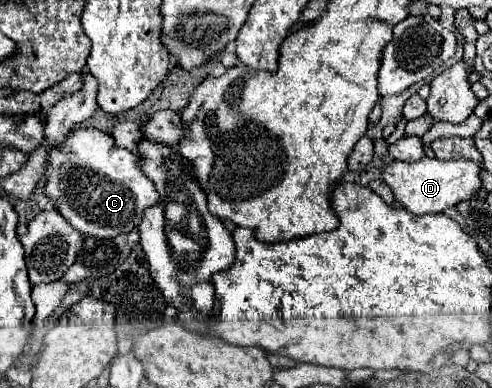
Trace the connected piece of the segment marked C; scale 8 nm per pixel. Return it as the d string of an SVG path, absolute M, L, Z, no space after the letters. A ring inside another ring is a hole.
M75 129L51 151L45 171L45 193L59 213L81 233L97 239L113 239L139 227L145 209L159 203L155 185L143 175L141 159L121 149L97 129Z

